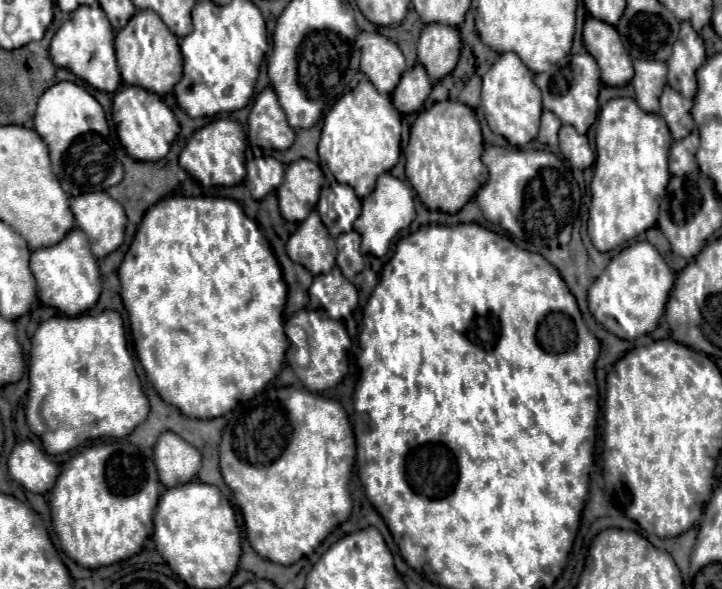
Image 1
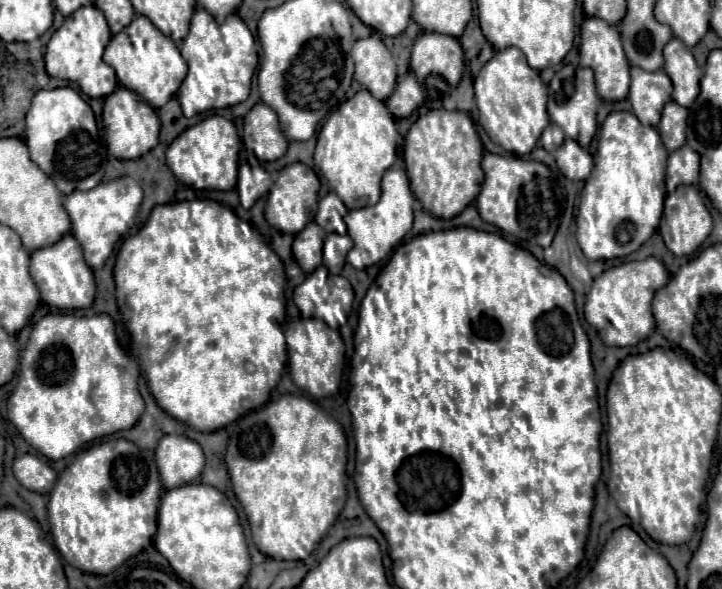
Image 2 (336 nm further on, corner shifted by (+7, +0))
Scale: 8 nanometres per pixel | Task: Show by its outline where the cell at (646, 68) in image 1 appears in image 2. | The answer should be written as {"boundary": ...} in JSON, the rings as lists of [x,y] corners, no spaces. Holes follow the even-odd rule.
{"boundary":[[[631,66],[631,88],[629,102],[633,106],[633,114],[641,120],[641,124],[657,126],[661,120],[661,108],[671,100],[671,84],[669,76],[663,70],[643,70]]]}

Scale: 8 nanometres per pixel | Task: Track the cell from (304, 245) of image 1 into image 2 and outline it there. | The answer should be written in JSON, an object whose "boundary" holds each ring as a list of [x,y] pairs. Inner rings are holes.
{"boundary":[[[309,222],[297,236],[293,242],[293,256],[297,260],[297,264],[301,266],[301,270],[305,274],[313,272],[317,266],[321,266],[321,248],[323,248],[323,240],[325,240],[325,230],[315,224]]]}

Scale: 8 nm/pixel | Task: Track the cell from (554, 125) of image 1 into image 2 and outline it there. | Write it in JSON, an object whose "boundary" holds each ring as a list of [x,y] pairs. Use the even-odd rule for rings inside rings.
{"boundary":[[[549,124],[549,126],[543,130],[543,134],[541,134],[541,138],[539,138],[539,144],[541,144],[547,152],[553,152],[555,148],[561,146],[561,140],[565,140],[565,134],[561,132],[561,128],[557,128],[557,124]]]}

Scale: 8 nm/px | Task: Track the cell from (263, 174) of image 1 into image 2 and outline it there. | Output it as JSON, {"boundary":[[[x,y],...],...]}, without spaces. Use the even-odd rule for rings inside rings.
{"boundary":[[[247,162],[240,164],[238,169],[237,192],[240,205],[249,210],[261,196],[265,196],[271,188],[271,176],[261,166],[251,166]]]}

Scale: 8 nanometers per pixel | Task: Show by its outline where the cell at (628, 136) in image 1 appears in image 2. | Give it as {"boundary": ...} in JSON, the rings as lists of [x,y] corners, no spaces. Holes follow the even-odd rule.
{"boundary":[[[611,112],[599,128],[597,151],[593,155],[594,168],[585,182],[579,214],[577,214],[577,242],[587,260],[609,260],[635,252],[655,230],[661,218],[661,204],[665,200],[665,164],[667,150],[661,144],[657,128],[643,126],[631,112]]]}

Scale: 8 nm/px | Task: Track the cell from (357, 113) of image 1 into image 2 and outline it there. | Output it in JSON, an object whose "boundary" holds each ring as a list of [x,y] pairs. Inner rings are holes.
{"boundary":[[[359,90],[353,98],[343,102],[321,126],[319,136],[317,136],[317,146],[314,152],[314,171],[320,177],[325,176],[329,188],[337,192],[337,196],[343,200],[343,204],[353,210],[353,208],[365,208],[373,206],[379,200],[379,184],[383,172],[395,162],[397,156],[397,141],[400,139],[395,128],[395,120],[391,112],[385,108],[385,104],[377,98],[371,96],[369,90]]]}

